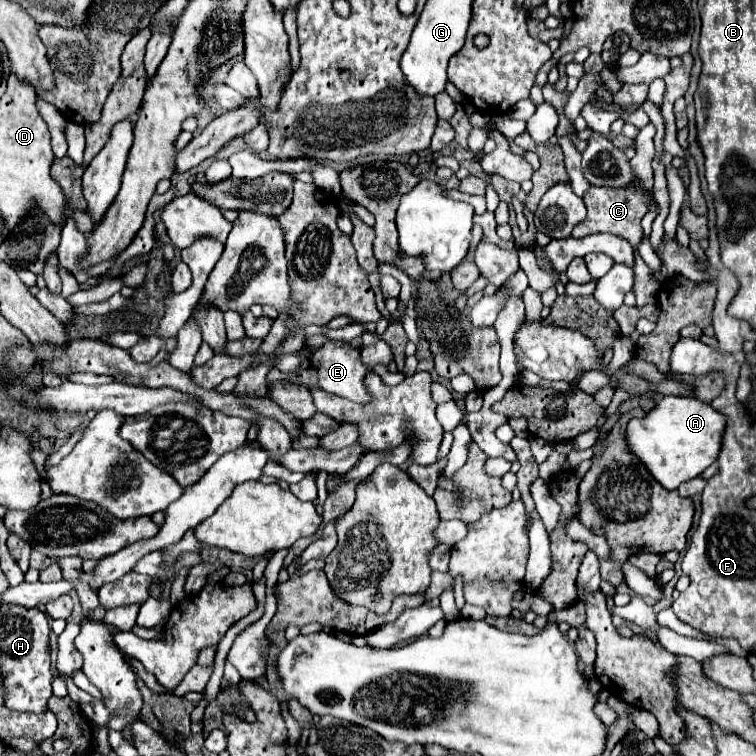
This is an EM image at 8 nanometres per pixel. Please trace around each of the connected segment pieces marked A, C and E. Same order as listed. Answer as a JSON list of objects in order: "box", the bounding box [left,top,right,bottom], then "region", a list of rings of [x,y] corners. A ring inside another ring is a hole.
[{"box":[626,397,726,489],"region":[[[664,397],[658,401],[656,409],[652,409],[644,419],[632,419],[626,429],[626,441],[628,447],[632,447],[632,453],[648,465],[648,471],[664,485],[666,489],[678,489],[680,483],[690,481],[698,477],[706,467],[710,467],[720,453],[722,447],[722,437],[726,429],[726,415],[718,413],[710,403],[704,403],[700,399],[690,399],[690,397]]]},{"box":[572,123,656,247],"region":[[[648,123],[636,137],[638,153],[634,155],[634,159],[630,159],[630,165],[636,173],[636,185],[628,187],[628,189],[592,187],[588,191],[588,195],[584,197],[588,217],[580,225],[576,225],[576,231],[572,233],[572,237],[586,237],[592,233],[612,233],[612,235],[618,235],[618,237],[630,241],[634,247],[640,245],[640,241],[642,241],[640,221],[648,211],[648,203],[650,203],[650,195],[652,195],[652,159],[654,159],[652,139],[654,139],[654,135],[656,135],[656,127],[654,127],[654,123]]]},{"box":[266,341,404,405],"region":[[[328,341],[320,349],[312,349],[310,345],[304,345],[304,349],[300,349],[300,361],[302,361],[300,367],[292,373],[282,373],[278,369],[270,369],[270,373],[266,377],[268,385],[284,381],[284,383],[304,385],[304,387],[320,387],[326,393],[334,393],[334,395],[340,395],[344,399],[350,399],[354,403],[364,405],[364,403],[372,401],[372,395],[364,387],[364,379],[368,373],[382,375],[388,385],[396,385],[404,379],[402,373],[390,373],[384,365],[364,365],[362,357],[360,357],[360,349],[354,349],[344,341]]]}]

